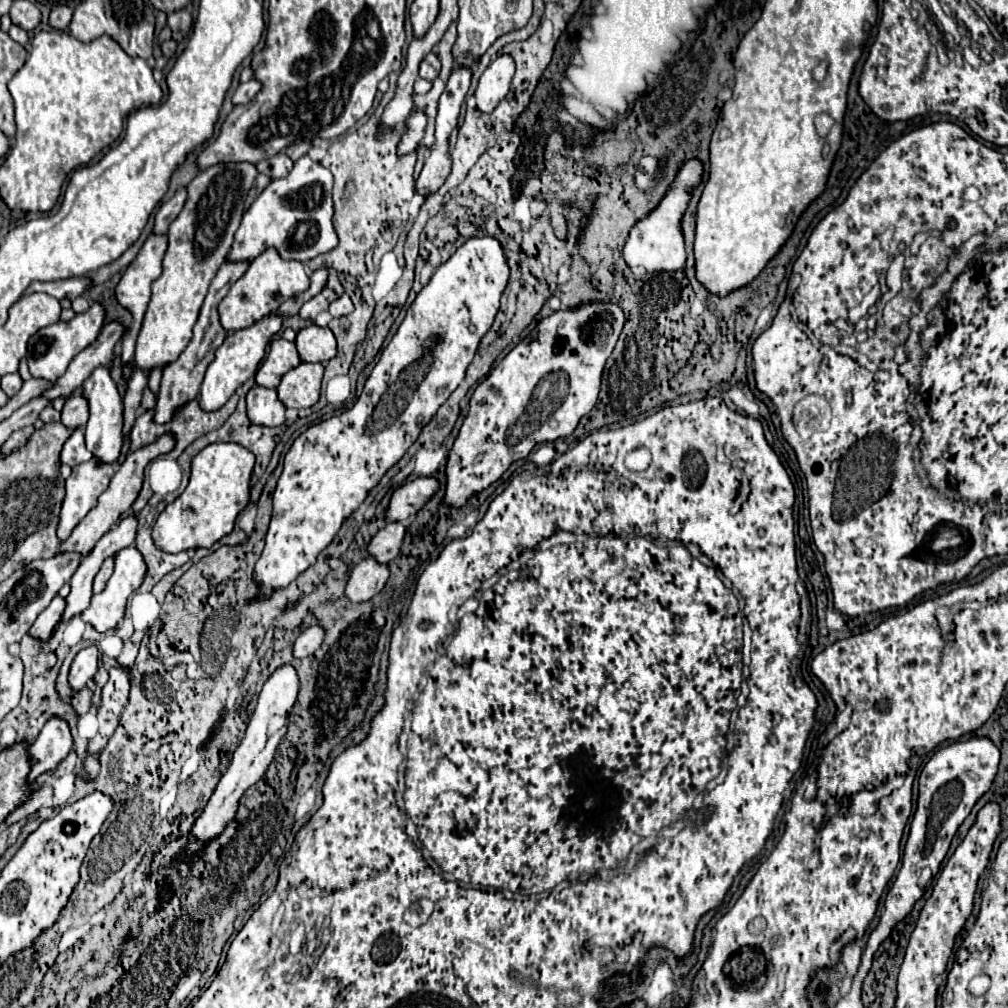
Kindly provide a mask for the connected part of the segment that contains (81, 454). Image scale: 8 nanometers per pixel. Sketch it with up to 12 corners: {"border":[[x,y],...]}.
{"border":[[76,428],[66,440],[60,462],[84,464],[92,458],[84,444],[84,430]]}

